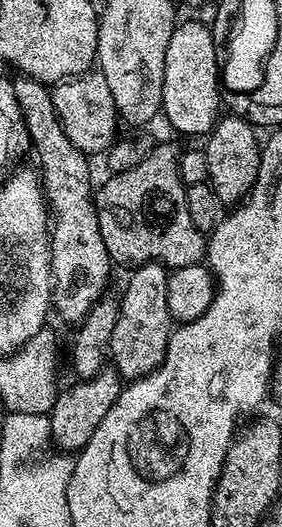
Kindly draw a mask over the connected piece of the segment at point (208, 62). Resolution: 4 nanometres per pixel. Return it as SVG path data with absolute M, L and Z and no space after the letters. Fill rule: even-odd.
M195 20L178 22L167 45L163 65L163 101L161 110L171 121L176 134L208 136L213 130L223 107L223 87L219 82L219 51L214 32Z

